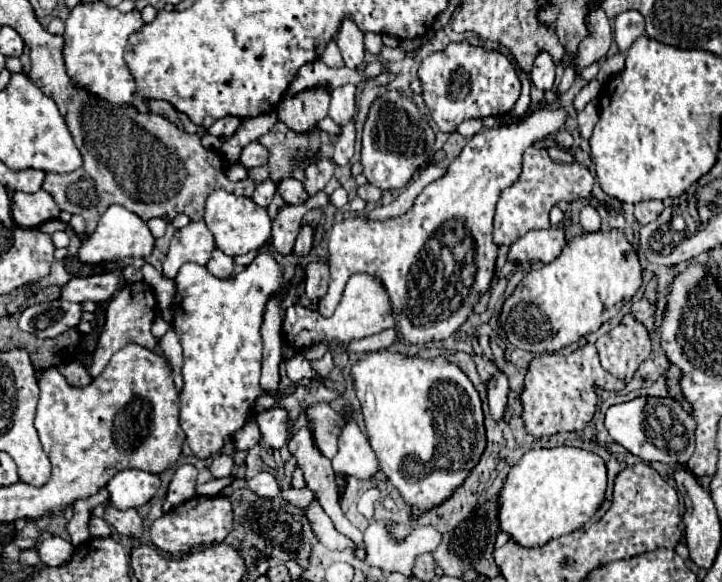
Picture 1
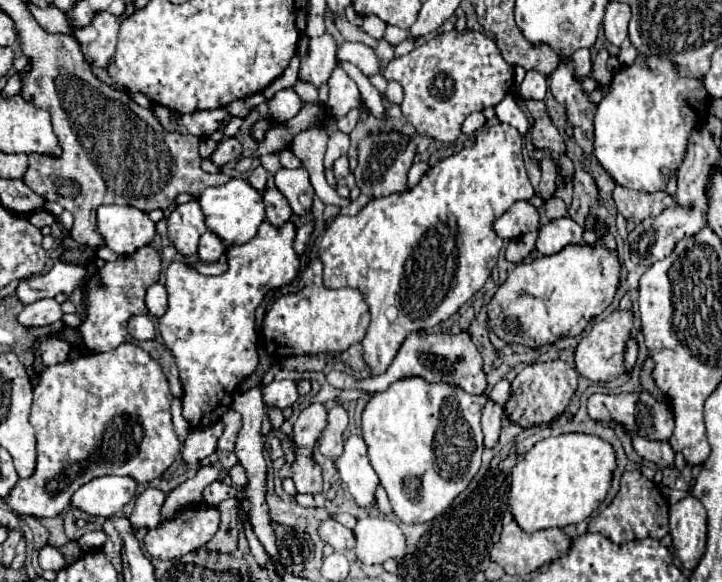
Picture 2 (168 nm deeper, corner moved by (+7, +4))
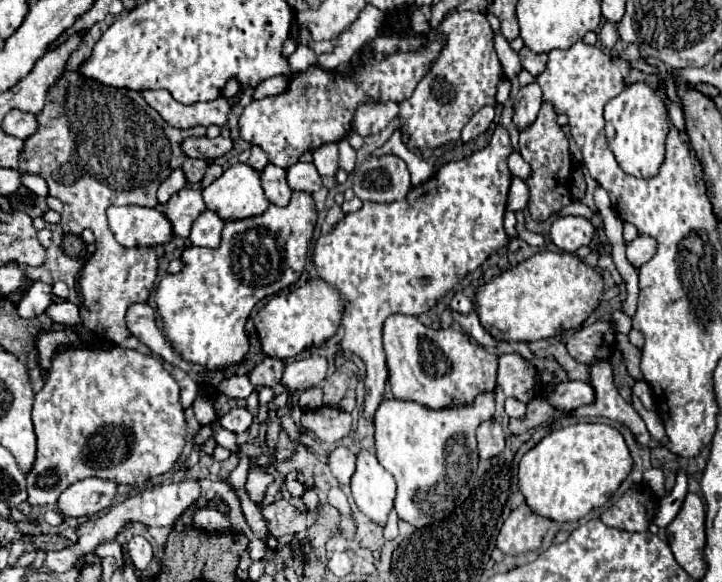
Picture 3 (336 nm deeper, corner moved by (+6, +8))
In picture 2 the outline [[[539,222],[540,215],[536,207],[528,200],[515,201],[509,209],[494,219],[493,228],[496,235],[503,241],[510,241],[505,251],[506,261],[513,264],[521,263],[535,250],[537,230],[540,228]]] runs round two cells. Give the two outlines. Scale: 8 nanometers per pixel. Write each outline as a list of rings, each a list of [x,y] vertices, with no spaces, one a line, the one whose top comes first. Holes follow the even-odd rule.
[[[528,200],[515,201],[493,222],[493,228],[503,241],[518,239],[540,228],[540,215]]]
[[[534,231],[518,239],[510,240],[505,251],[506,261],[513,264],[523,262],[535,250],[537,236],[537,231]]]

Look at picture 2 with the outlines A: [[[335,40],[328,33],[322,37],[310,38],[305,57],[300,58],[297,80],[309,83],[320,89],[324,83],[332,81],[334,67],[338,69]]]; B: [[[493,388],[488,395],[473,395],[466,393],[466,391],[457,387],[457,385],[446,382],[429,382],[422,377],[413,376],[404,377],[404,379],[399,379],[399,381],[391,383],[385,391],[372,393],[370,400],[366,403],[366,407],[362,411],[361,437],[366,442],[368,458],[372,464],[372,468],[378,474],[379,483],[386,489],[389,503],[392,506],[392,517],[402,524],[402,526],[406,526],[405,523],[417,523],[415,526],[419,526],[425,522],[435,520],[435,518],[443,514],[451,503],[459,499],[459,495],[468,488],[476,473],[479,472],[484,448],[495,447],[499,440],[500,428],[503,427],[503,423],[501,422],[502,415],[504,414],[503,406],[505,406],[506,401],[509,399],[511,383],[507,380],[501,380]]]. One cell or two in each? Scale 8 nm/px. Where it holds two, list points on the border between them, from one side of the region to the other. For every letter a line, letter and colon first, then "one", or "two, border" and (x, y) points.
A: one
B: two, border (502, 406), (490, 399), (481, 410), (480, 425), (485, 446)

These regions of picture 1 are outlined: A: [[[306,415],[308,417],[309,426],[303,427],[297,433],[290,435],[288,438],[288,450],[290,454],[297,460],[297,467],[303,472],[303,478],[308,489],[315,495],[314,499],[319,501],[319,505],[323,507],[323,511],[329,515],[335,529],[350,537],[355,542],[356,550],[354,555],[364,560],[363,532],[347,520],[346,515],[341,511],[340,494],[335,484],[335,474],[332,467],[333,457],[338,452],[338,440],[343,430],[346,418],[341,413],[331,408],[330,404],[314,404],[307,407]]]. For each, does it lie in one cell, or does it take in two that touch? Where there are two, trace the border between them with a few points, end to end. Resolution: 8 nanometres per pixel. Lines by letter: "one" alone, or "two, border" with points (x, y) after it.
A: two, border (308, 426), (311, 430), (314, 444), (331, 460)

